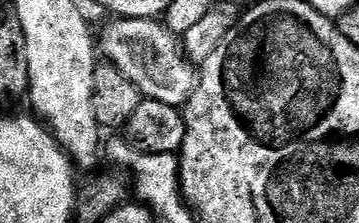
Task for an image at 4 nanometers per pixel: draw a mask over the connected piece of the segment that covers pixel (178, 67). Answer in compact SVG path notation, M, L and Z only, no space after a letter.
M122 17L108 23L101 31L99 50L102 57L133 82L142 97L174 108L184 107L191 100L198 84L198 71L186 59L178 37L172 35L164 23L154 17Z

